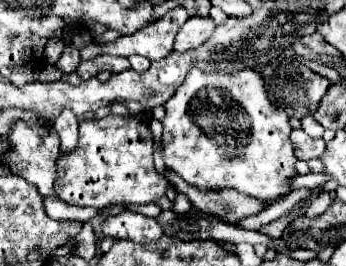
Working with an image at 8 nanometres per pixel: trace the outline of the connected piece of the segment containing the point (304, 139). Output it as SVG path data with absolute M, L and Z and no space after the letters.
M294 128L292 134L290 134L290 140L292 140L292 146L294 146L294 152L296 152L298 160L320 158L324 148L326 148L322 138L312 138L302 128Z

